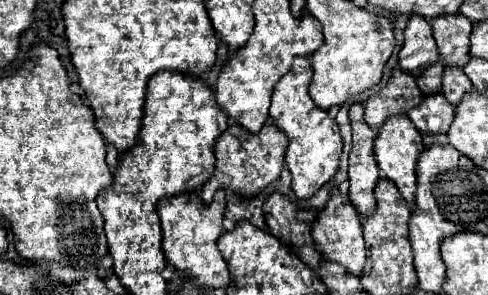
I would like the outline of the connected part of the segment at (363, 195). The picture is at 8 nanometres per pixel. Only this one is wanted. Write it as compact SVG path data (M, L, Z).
M363 104L349 108L349 120L353 128L353 148L349 154L349 198L359 216L369 216L375 210L373 188L379 180L379 168L373 156L375 130L363 120Z

